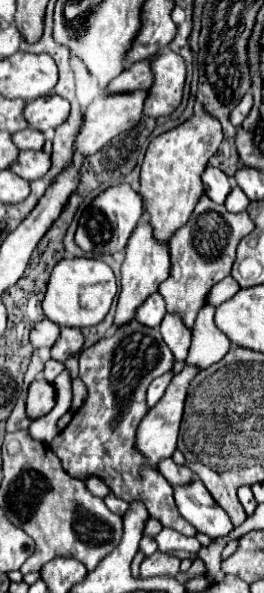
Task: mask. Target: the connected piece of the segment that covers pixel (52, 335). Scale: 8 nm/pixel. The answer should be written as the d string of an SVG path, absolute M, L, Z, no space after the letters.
M44 318L30 332L30 344L37 349L40 358L46 362L51 359L51 347L60 336L60 326Z

